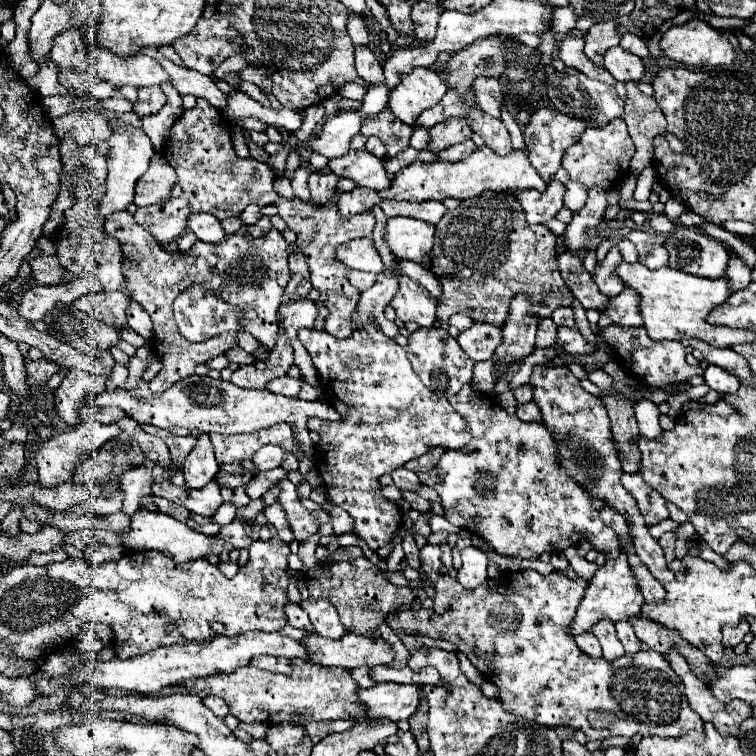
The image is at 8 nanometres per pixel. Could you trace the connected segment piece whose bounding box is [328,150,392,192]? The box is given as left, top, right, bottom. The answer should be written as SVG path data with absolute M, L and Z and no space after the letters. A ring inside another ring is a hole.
M350 150L346 156L332 158L328 162L328 168L338 176L350 178L356 184L378 192L392 184L384 170L384 162L366 150Z

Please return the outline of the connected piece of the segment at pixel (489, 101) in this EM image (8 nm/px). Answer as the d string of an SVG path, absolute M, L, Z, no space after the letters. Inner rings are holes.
M476 78L474 80L474 88L476 88L476 102L478 106L494 116L494 118L500 118L500 106L504 102L504 94L502 94L502 88L498 84L498 80L494 78Z

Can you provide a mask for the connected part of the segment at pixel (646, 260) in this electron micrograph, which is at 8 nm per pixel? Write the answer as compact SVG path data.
M632 230L632 232L628 232L626 238L636 246L640 264L646 264L652 270L668 266L668 252L662 246L662 242L664 242L662 234Z

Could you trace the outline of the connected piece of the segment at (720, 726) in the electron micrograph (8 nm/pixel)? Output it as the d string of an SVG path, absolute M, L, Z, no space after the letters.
M668 648L664 658L672 666L672 670L680 676L680 680L684 684L684 692L688 696L688 704L692 706L692 710L704 722L716 724L716 730L720 734L734 734L734 736L738 736L738 726L740 726L740 722L744 718L750 716L752 708L748 704L744 704L742 700L732 700L728 704L716 700L708 692L706 684L700 678L696 678L694 672L688 668L684 656L680 656L680 652L676 652L674 648Z

